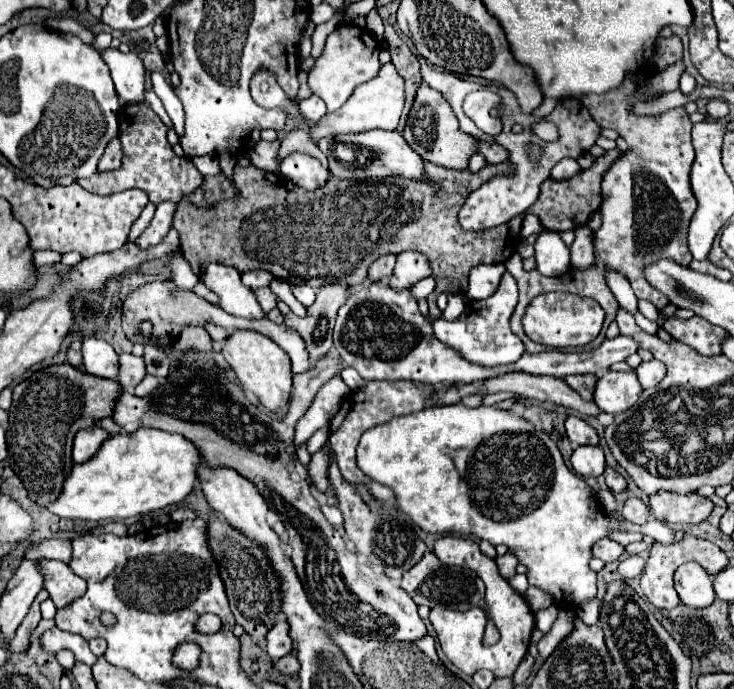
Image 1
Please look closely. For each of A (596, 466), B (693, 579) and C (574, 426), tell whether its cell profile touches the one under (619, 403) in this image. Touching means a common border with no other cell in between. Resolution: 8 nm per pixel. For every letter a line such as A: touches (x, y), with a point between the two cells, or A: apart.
A: apart
B: apart
C: apart

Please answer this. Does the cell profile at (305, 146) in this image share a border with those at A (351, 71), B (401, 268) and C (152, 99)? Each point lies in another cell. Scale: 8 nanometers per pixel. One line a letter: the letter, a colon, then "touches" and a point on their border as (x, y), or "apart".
A: apart
B: apart
C: apart

